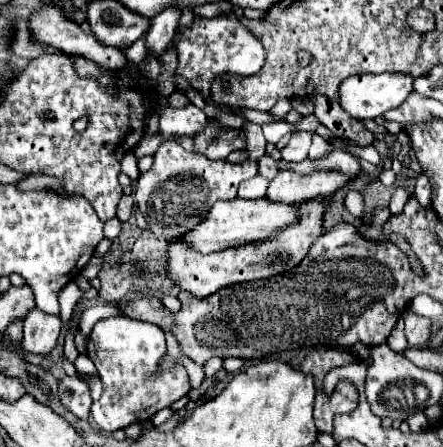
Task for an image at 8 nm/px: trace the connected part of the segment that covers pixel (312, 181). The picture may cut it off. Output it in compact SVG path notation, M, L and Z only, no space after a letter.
M282 171L278 179L270 181L264 199L274 203L300 203L314 195L332 195L352 181L338 171L316 171L314 175L294 175L294 171Z

